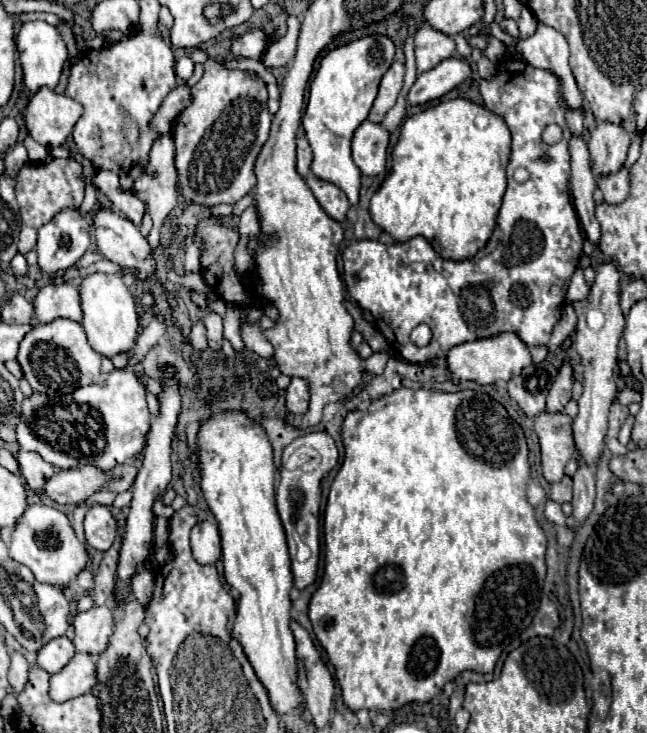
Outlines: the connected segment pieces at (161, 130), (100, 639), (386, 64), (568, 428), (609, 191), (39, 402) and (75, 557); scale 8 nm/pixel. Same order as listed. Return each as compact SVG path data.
M186 84L177 87L168 94L168 98L164 100L160 112L156 114L156 118L151 122L151 127L158 136L157 138L171 131L171 121L190 104L190 100L192 100L192 94Z
M106 606L90 608L82 614L74 614L74 630L76 630L76 638L74 638L76 651L99 656L106 649L108 638L114 632L114 616L112 616L110 608L106 608Z
M364 36L348 42L346 46L336 46L322 60L310 84L308 106L302 116L306 138L310 136L310 146L314 152L312 172L314 176L340 186L350 206L358 204L360 190L360 170L350 154L350 140L354 130L366 120L372 102L378 92L380 78L392 66L396 46L388 36Z
M540 412L540 416L534 416L534 430L538 434L542 450L542 476L550 484L560 482L566 462L576 452L572 418L566 412Z
M623 167L614 176L602 176L598 180L598 188L602 190L604 200L608 204L622 204L628 198L628 190L630 190L629 169Z
M112 370L100 384L78 386L60 398L32 392L22 400L16 440L22 450L38 452L46 462L66 470L94 464L100 470L112 470L118 464L138 456L150 430L150 412L146 390L130 370Z
M46 504L28 506L26 512L16 522L12 530L10 558L28 566L38 582L60 588L66 586L72 578L76 578L76 574L88 564L86 550L78 542L66 514Z

